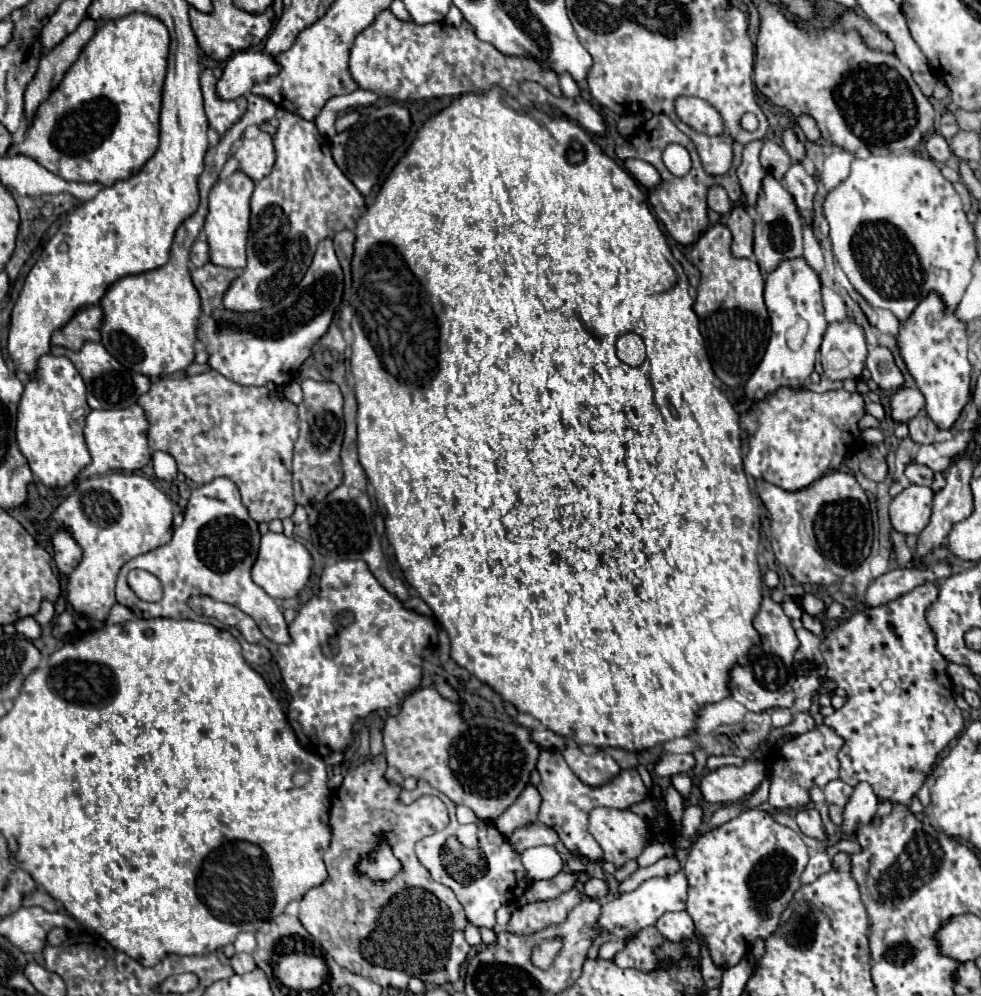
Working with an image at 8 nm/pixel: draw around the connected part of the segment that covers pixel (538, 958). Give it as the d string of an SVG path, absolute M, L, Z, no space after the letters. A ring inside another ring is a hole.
M561 938L543 940L541 944L537 944L537 948L533 948L531 960L537 968L549 968L557 958L557 952L561 952Z

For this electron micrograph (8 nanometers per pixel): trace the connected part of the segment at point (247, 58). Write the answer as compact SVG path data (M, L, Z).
M237 52L229 58L223 76L217 82L217 96L221 100L235 100L251 92L253 84L277 74L275 58L265 52Z

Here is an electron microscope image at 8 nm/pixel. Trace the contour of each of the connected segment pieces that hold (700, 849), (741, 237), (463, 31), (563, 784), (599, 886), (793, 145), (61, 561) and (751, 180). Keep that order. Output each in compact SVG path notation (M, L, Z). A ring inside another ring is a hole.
M759 808L743 810L737 818L697 838L683 864L685 876L689 880L687 902L695 902L695 904L687 904L687 912L691 914L691 918L695 918L695 930L705 936L711 950L711 958L717 968L729 968L749 952L749 940L745 936L749 926L753 926L753 940L767 938L773 934L773 930L779 924L781 912L785 910L787 902L793 898L795 890L801 886L799 876L807 860L809 854L801 836L793 832L789 826L775 822L771 814Z
M735 206L725 220L727 228L733 234L731 252L735 258L753 258L753 220L743 206Z
M391 10L379 12L375 22L367 26L351 48L349 72L361 90L371 90L391 100L421 100L435 96L461 96L465 92L483 92L493 84L505 88L511 96L519 96L519 82L533 80L543 84L551 94L561 96L557 74L541 68L537 60L525 56L505 56L493 44L477 40L471 24L449 26L445 22L415 24L399 20Z
M542 749L541 751L536 764L536 769L541 776L541 782L537 786L537 790L541 794L541 798L543 798L539 816L553 816L553 818L549 818L551 824L571 836L577 854L581 854L583 858L589 858L589 860L597 860L597 862L603 860L601 846L595 842L595 838L591 838L591 834L587 830L589 812L593 808L599 808L599 806L629 808L631 804L643 802L647 798L647 788L645 788L641 776L639 776L639 772L635 768L633 770L621 770L607 784L603 784L603 786L589 786L589 784L581 782L571 772L571 768L565 764L563 754L559 750Z
M589 878L583 886L583 892L589 896L589 898L603 898L607 894L607 882L605 880L599 880L599 878Z
M791 126L783 128L781 138L783 138L783 146L785 146L785 150L789 152L791 160L793 160L793 162L801 162L801 160L805 158L805 146L803 146L803 142L797 138L797 134L793 132L793 128L791 128Z
M59 530L51 536L51 542L53 542L53 552L55 552L55 562L57 562L57 568L59 568L59 574L63 578L69 576L69 572L79 564L81 560L81 548L79 544L71 538L69 532L65 530Z
M753 140L753 142L745 144L743 162L737 168L737 176L739 176L741 188L743 188L743 194L745 194L745 198L749 202L749 206L755 206L757 194L761 190L761 180L765 176L765 170L763 170L763 166L759 162L761 148L763 148L761 140Z

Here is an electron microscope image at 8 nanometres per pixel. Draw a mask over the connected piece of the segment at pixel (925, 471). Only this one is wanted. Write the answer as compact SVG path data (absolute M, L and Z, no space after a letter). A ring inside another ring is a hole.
M909 462L907 468L905 468L905 476L909 478L909 482L913 484L921 484L921 486L931 486L931 480L933 480L933 470L923 466L923 464L917 464L917 462Z

